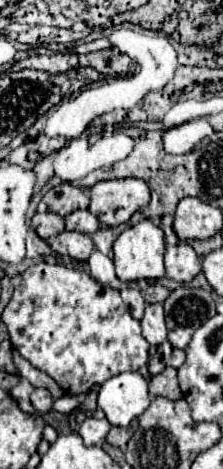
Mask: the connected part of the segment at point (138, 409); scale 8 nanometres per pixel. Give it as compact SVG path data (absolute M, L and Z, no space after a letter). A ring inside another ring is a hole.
M140 372L116 374L98 390L98 408L102 408L112 426L128 426L148 406L148 380Z

